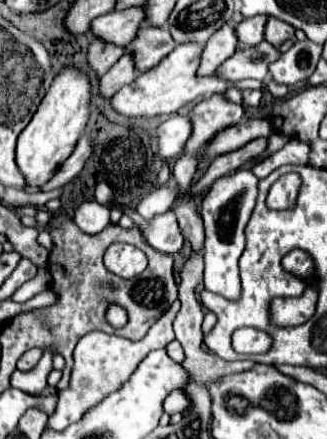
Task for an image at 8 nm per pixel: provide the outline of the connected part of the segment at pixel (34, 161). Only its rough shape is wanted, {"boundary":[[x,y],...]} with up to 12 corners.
{"boundary":[[62,67],[20,133],[16,163],[42,187],[90,119],[90,79]]}

